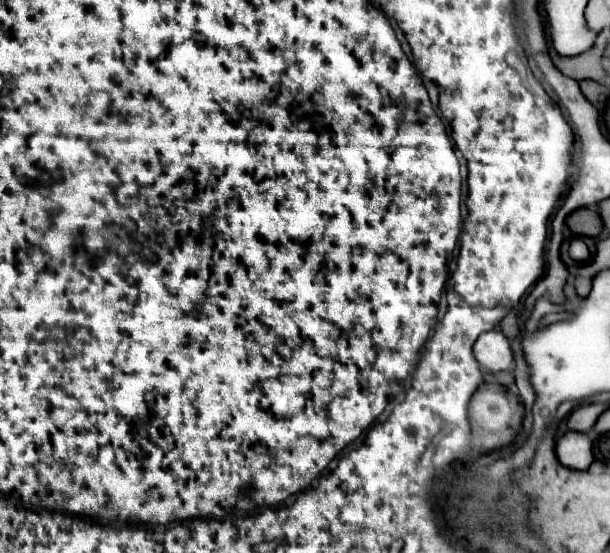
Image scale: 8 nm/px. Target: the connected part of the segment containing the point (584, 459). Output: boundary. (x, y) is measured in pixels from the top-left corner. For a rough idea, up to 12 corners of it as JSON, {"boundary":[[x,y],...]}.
{"boundary":[[566,432],[556,446],[560,464],[588,470],[592,438]]}

